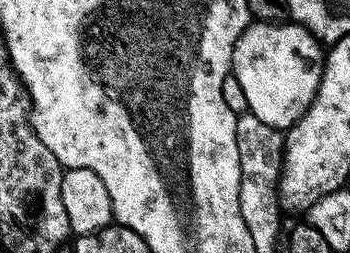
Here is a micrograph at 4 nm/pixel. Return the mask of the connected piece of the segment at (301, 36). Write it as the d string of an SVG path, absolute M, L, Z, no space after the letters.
M253 22L246 27L245 33L237 38L231 75L239 82L247 98L247 109L255 118L267 122L267 126L288 130L296 124L297 119L308 110L313 99L317 97L325 73L326 55L322 41L299 23Z

